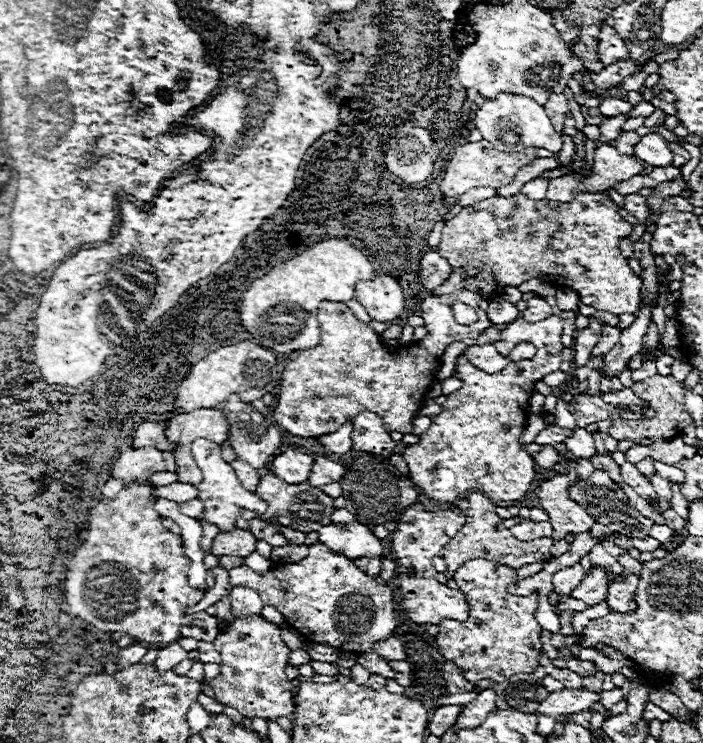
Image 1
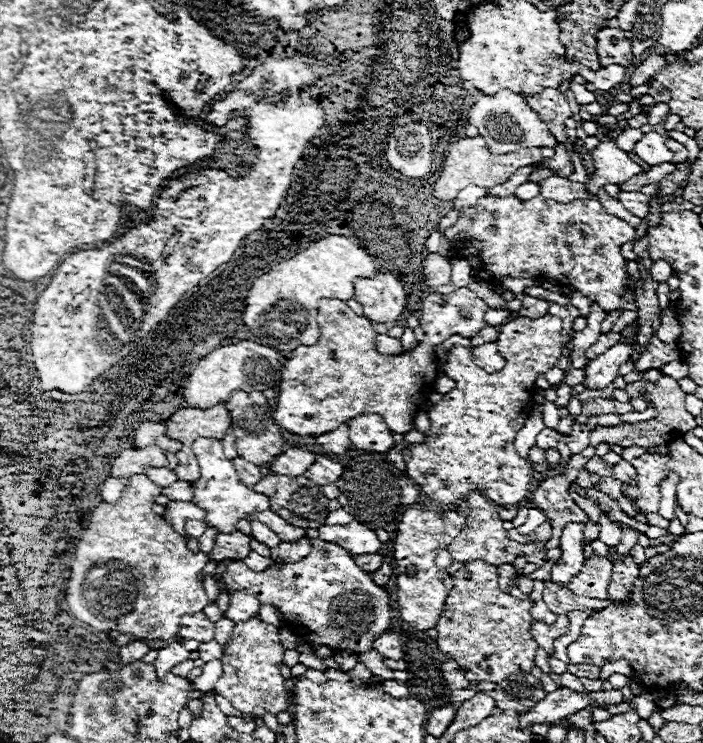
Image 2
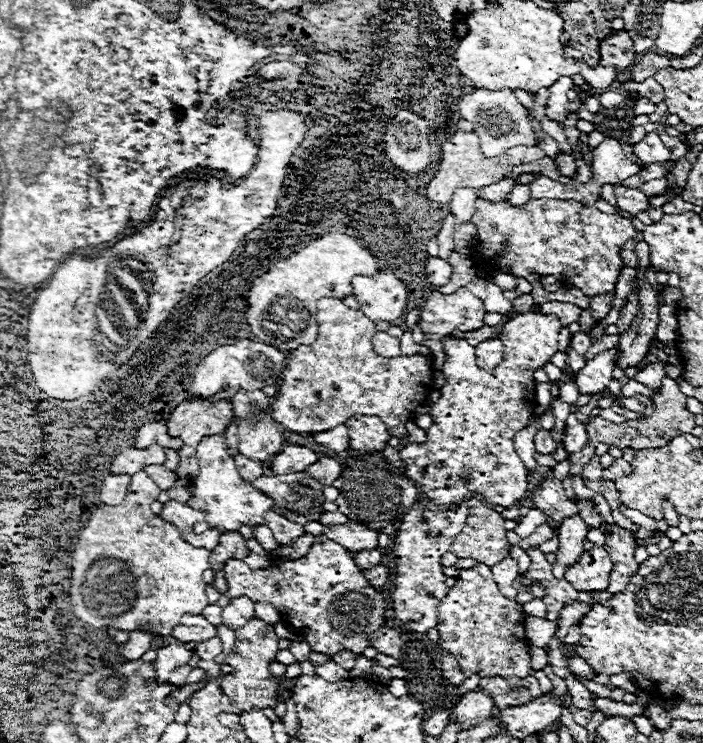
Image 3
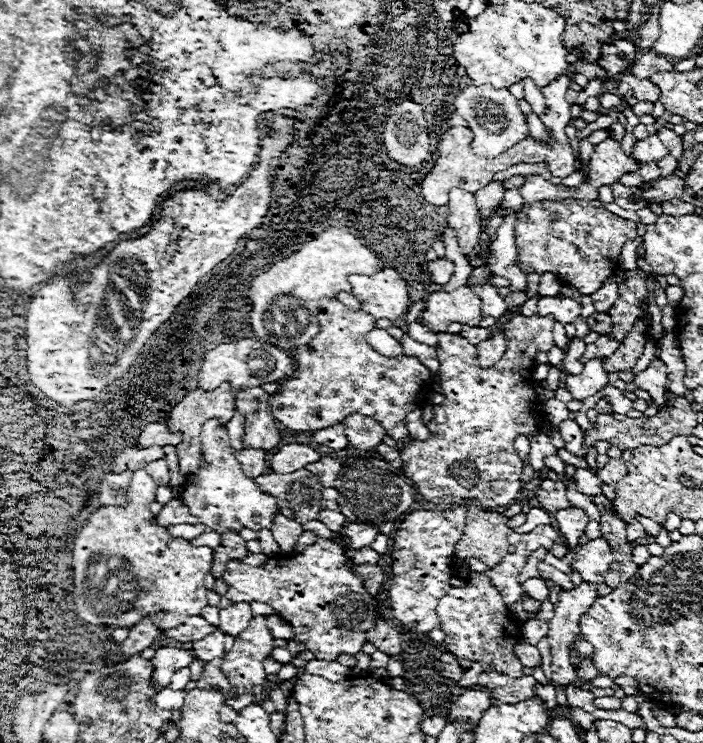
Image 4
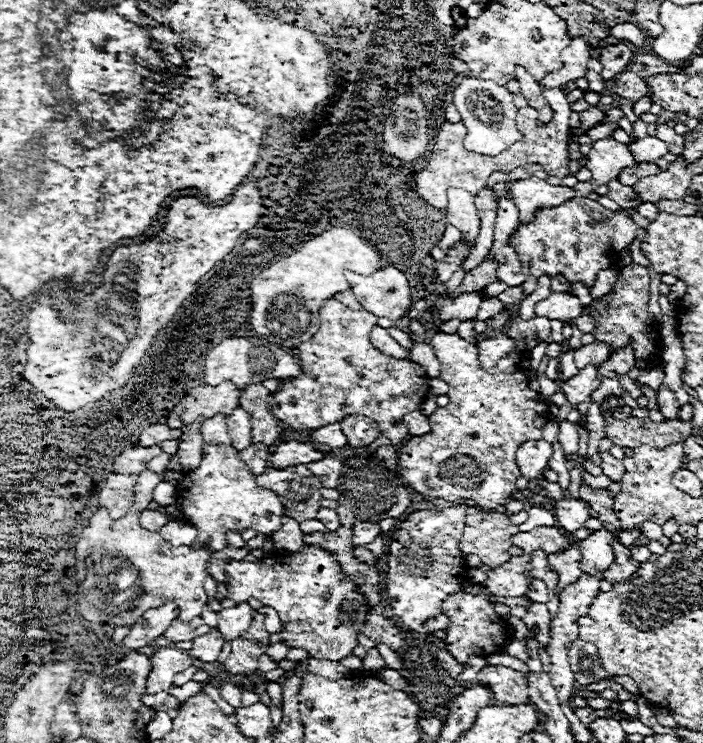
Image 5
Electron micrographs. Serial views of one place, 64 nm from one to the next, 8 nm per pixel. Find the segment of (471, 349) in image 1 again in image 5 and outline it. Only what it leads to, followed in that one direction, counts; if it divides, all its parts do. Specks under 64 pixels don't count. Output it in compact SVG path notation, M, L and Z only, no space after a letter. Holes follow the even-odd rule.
M498 334L496 338L486 338L478 344L480 350L480 366L484 370L494 368L500 358L504 358L514 348L514 340L506 334Z

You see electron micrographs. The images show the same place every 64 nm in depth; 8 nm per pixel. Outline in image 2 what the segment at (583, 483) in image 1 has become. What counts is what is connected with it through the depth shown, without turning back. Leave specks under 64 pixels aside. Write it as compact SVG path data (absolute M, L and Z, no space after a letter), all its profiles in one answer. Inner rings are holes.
M586 488L584 498L596 500L596 502L598 502L598 508L600 508L610 520L614 520L614 522L624 522L626 526L630 526L632 530L638 530L640 534L644 534L644 532L648 530L648 524L642 524L642 522L630 518L628 514L624 514L624 512L620 510L618 502L612 500L608 494L604 494L604 492L600 492L600 490L594 490L594 488Z

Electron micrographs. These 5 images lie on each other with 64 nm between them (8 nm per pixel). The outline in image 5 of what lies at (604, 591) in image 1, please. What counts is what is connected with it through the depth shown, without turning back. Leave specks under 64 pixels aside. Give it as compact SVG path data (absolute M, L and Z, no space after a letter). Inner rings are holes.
M600 528L598 532L590 534L586 540L578 542L578 550L582 554L580 560L580 570L586 574L596 574L596 572L606 572L608 566L614 562L614 552L612 552L612 538L614 534Z

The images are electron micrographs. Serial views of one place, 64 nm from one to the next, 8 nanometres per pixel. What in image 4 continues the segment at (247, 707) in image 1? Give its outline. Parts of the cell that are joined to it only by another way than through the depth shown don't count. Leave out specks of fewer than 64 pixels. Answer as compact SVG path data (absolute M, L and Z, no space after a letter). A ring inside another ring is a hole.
M254 616L248 630L244 630L244 634L238 634L234 640L232 650L228 652L228 656L222 662L222 670L228 676L234 692L240 694L252 694L254 696L254 704L262 704L268 698L268 680L266 680L266 672L264 672L264 658L270 656L274 648L274 636L266 626L266 618L264 616Z

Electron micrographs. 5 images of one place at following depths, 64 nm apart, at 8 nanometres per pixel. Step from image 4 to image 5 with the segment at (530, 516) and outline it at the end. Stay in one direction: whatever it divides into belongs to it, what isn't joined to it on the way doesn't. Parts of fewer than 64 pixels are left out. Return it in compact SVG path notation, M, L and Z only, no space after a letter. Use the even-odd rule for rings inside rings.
M530 508L528 510L528 520L524 524L520 524L518 530L520 532L530 532L536 526L558 526L558 522L556 522L556 518L552 516L550 510L546 510L546 508Z

